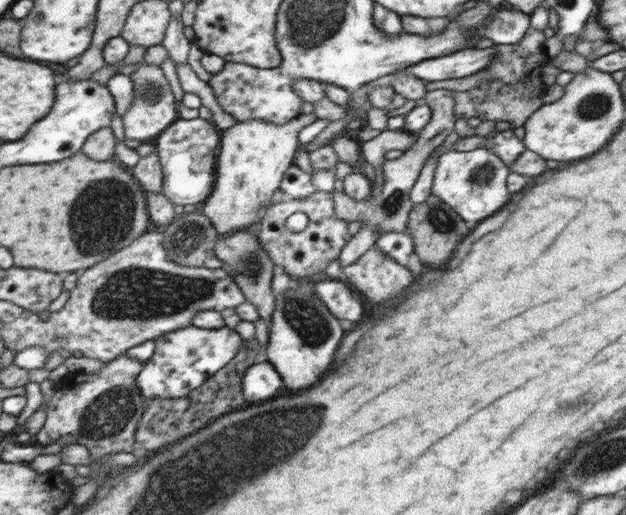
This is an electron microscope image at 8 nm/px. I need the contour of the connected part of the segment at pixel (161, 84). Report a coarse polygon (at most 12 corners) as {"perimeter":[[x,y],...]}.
{"perimeter":[[160,65],[130,74],[124,138],[159,136],[180,119],[180,98]]}

